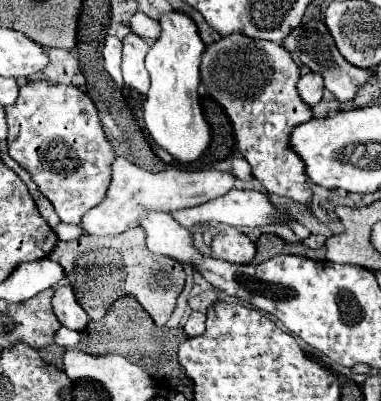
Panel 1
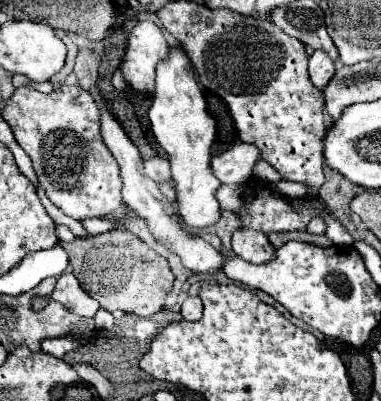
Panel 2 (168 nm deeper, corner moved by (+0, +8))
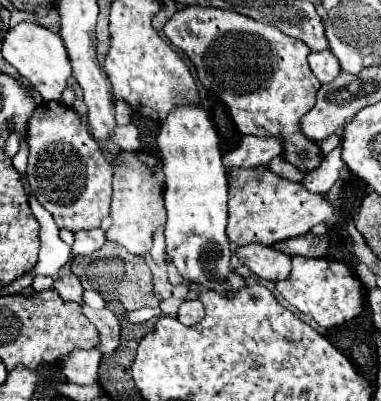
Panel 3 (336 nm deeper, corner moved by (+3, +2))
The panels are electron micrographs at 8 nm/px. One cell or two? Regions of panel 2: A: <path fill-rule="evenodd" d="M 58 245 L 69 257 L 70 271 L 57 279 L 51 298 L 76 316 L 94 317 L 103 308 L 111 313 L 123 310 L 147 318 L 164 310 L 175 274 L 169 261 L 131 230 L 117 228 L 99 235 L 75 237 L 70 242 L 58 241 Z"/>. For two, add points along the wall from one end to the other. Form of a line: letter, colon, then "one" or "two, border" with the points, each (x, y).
A: two, border (69, 271), (84, 289), (100, 307)

